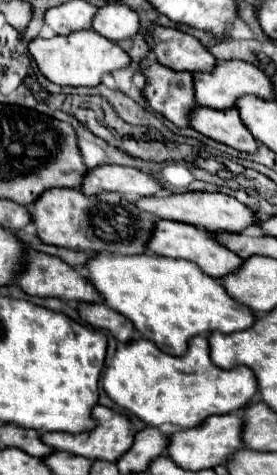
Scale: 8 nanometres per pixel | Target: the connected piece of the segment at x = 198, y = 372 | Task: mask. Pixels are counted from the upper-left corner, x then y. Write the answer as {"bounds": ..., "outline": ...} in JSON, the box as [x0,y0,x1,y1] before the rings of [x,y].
{"bounds":[102,336,258,430],"outline":[[[202,336],[192,338],[186,356],[180,358],[164,354],[144,338],[120,346],[102,384],[118,406],[136,414],[148,426],[174,424],[184,430],[200,426],[208,416],[246,408],[258,392],[254,372],[248,366],[234,366],[230,370],[218,368],[210,358],[210,344]]]}

